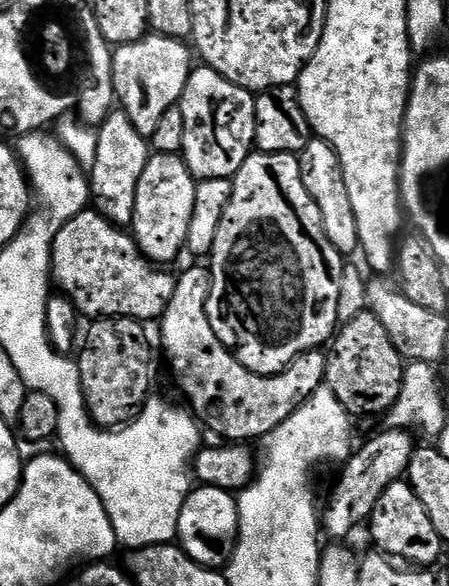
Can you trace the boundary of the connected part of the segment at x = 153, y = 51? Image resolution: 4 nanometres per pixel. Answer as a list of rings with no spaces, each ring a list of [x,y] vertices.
[[[149,33],[143,39],[133,43],[119,44],[112,53],[112,80],[114,81],[114,93],[119,110],[125,111],[134,121],[134,129],[145,137],[151,137],[154,129],[162,122],[166,109],[177,106],[186,89],[186,81],[191,77],[194,70],[194,51],[185,40],[171,39],[166,35]]]

